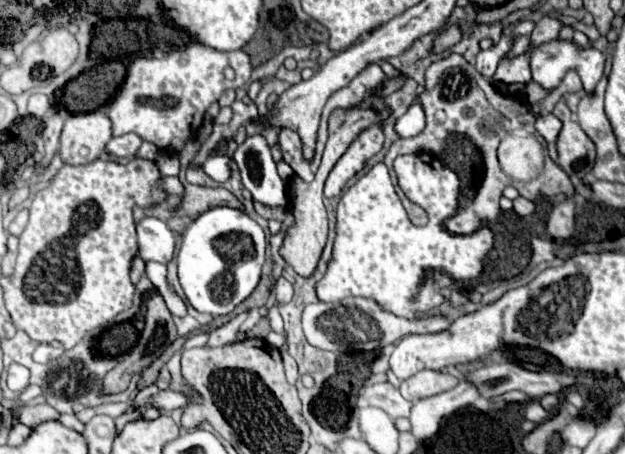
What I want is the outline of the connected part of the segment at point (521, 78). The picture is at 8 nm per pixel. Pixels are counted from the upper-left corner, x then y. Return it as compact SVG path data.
M518 56L518 58L504 58L504 62L500 62L496 74L492 76L492 80L502 82L504 84L521 83L527 85L532 80L530 70L530 56Z

